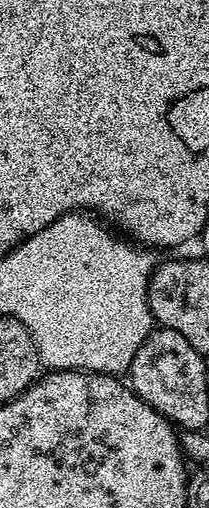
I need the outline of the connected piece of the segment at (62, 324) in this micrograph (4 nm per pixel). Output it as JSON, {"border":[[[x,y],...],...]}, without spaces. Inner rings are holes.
{"border":[[[87,212],[62,214],[53,224],[41,228],[41,232],[43,250],[39,250],[39,266],[31,266],[31,282],[23,282],[21,321],[29,328],[29,336],[33,336],[40,363],[48,371],[85,370],[92,374],[126,375],[133,356],[137,356],[137,348],[141,348],[153,329],[147,289],[157,258],[151,255],[154,253],[150,249],[132,244]]]}

